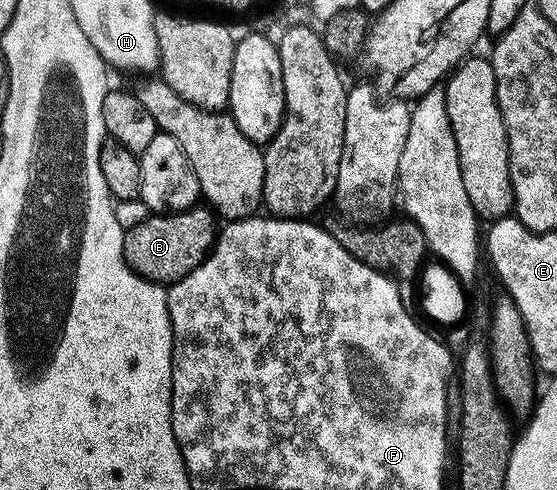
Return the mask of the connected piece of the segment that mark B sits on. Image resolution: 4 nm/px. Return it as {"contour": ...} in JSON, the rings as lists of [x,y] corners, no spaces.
{"contour":[[[196,207],[183,213],[151,215],[139,227],[123,234],[123,258],[139,277],[155,285],[170,287],[193,275],[209,256],[217,240],[217,217],[210,208]]]}

